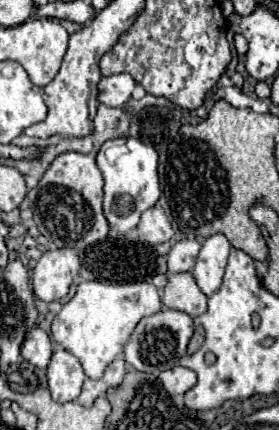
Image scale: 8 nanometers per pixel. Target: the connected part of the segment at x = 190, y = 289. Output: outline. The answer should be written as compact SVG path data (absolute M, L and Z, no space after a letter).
M190 272L168 276L168 284L164 288L162 302L166 308L186 312L192 318L204 314L208 308L206 296L200 292L200 288L198 288L198 284Z

